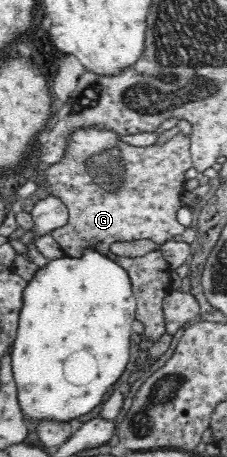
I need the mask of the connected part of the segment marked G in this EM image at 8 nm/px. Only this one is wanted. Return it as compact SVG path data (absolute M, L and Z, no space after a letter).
M99 126L76 128L68 136L62 160L41 169L41 185L44 185L48 194L59 198L69 212L66 224L50 232L60 249L68 256L79 257L84 246L92 246L100 253L112 254L112 242L147 239L162 247L166 242L173 240L174 236L184 233L185 226L176 221L175 214L181 206L183 182L186 181L184 174L192 168L191 137L179 131L166 142L151 146L133 146L124 142L122 137L114 130Z

